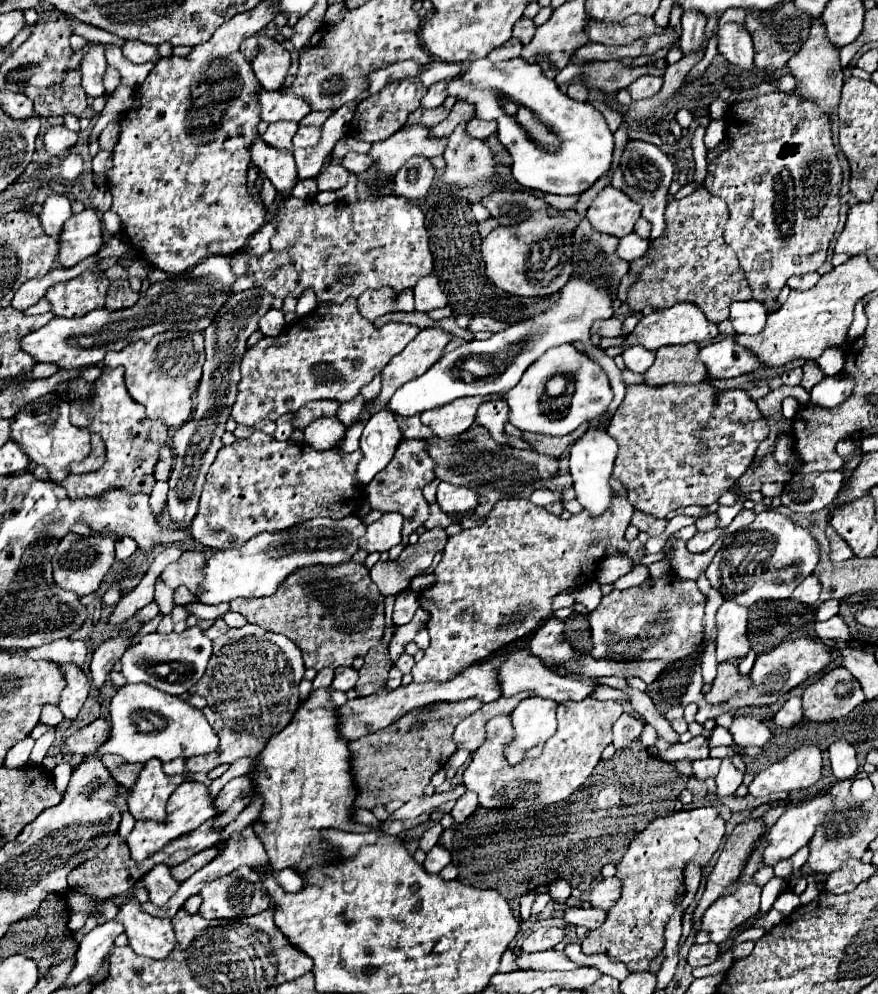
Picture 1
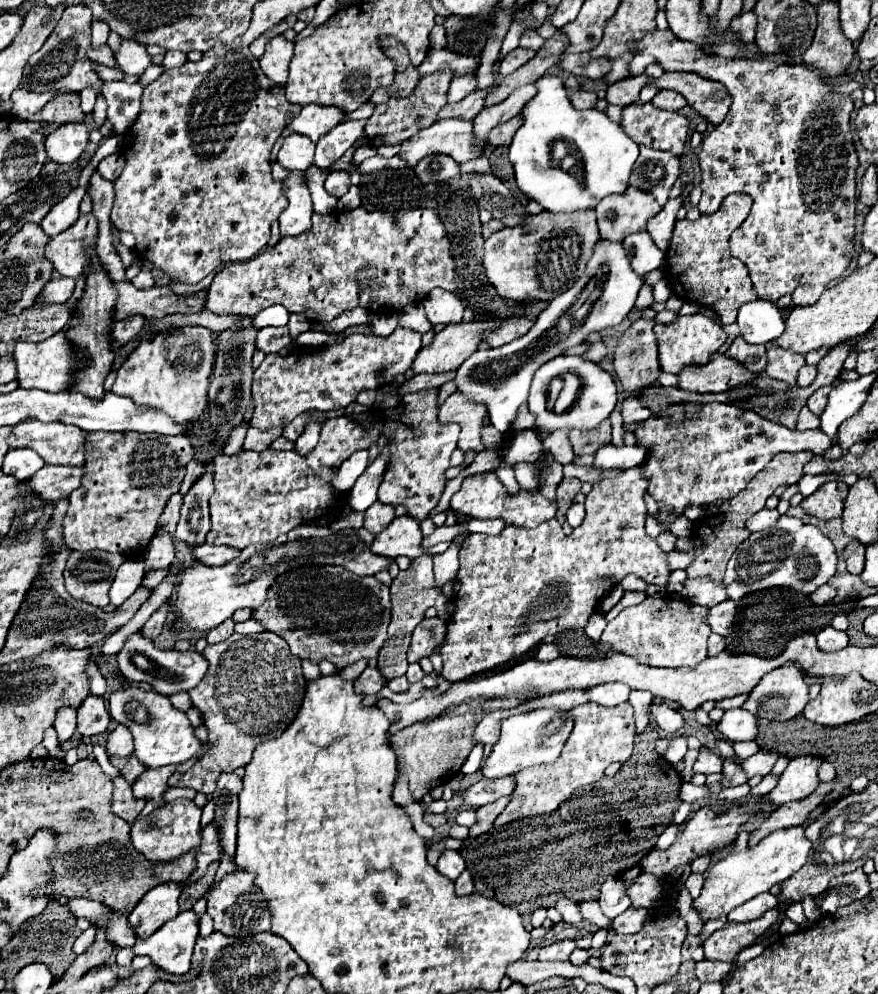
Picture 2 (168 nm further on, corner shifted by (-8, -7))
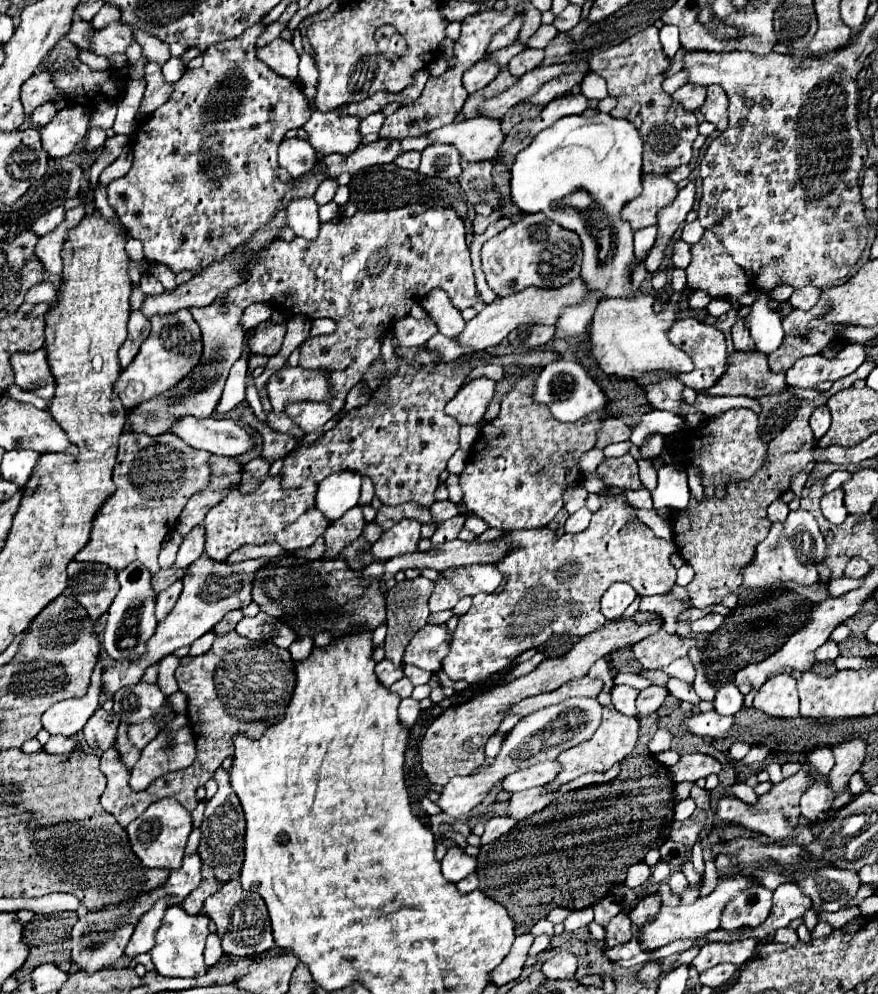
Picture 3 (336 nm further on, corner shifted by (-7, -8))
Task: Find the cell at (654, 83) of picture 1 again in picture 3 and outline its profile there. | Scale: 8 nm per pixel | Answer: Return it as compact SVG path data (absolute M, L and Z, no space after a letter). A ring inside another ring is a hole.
M687 83L687 85L679 87L671 97L673 97L673 101L677 101L685 111L695 111L695 109L699 109L699 107L703 105L705 87Z

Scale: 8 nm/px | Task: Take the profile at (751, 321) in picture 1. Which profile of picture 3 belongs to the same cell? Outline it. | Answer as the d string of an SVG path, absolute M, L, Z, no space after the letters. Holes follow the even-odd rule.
M759 293L755 297L755 303L749 307L749 313L745 315L745 325L755 341L757 351L761 353L775 351L785 337L781 319L769 307L769 297L763 293Z

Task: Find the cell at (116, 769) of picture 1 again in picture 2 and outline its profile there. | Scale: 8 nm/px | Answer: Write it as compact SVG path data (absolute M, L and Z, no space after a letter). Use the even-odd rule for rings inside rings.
M128 756L128 758L112 758L110 762L112 762L112 766L116 766L116 768L120 770L120 774L122 774L130 784L144 772L144 766L140 766L140 764L136 762L136 758L132 758L132 756Z

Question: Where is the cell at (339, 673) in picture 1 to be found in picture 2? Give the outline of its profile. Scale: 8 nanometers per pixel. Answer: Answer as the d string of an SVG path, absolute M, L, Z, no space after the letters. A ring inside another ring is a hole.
M366 668L358 678L356 678L356 692L358 694L376 694L386 686L384 676L380 674L378 668Z

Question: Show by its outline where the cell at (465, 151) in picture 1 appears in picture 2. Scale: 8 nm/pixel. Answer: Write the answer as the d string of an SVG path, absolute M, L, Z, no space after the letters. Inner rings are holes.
M528 84L528 86L522 86L520 90L514 90L504 102L500 102L496 106L486 106L474 118L474 134L478 138L486 138L486 134L494 126L510 120L512 116L518 116L520 108L524 108L524 102L528 102L528 98L532 98L532 94L536 94L536 86Z

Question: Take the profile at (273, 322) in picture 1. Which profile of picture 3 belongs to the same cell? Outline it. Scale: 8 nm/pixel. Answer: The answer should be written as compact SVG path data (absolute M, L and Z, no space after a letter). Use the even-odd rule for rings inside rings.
M261 323L255 329L255 337L249 341L251 353L269 355L269 357L277 355L283 345L285 331L287 331L285 323Z

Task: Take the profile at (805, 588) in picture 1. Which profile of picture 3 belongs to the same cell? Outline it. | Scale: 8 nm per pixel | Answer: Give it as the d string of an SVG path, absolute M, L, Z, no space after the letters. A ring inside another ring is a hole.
M841 577L841 579L831 579L827 583L827 591L831 597L839 597L851 589L859 587L859 579L849 579L849 577Z

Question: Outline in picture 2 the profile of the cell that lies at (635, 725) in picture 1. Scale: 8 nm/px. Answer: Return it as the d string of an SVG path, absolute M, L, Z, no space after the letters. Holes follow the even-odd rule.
M632 690L632 694L630 694L630 704L634 708L636 734L640 734L648 726L648 714L650 714L648 710L652 706L652 700L654 700L654 696L648 692Z

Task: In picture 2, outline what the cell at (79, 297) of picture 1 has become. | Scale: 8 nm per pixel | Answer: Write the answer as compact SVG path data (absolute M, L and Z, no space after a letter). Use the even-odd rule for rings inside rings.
M114 282L114 286L120 292L114 320L124 320L136 314L146 320L158 320L168 314L194 314L204 310L202 298L178 296L170 286L152 286L148 290L138 290L132 282Z

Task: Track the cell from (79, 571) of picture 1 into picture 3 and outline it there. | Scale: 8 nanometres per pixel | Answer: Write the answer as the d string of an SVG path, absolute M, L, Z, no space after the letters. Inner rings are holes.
M71 561L67 565L69 583L67 595L73 595L95 621L101 617L119 591L117 573L105 563L79 563Z

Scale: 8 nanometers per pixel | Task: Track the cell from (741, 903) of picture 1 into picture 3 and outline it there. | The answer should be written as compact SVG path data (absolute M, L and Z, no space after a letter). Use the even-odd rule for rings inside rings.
M741 939L741 941L715 941L701 947L699 955L693 959L693 967L701 973L709 967L715 967L719 963L735 963L743 965L747 959L753 957L757 947L757 939Z

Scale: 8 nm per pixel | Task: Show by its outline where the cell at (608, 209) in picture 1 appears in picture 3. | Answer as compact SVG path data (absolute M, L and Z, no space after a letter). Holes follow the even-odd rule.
M645 175L643 193L623 207L621 219L629 221L633 231L655 225L657 211L673 203L675 195L677 195L677 185L667 181L667 177Z

